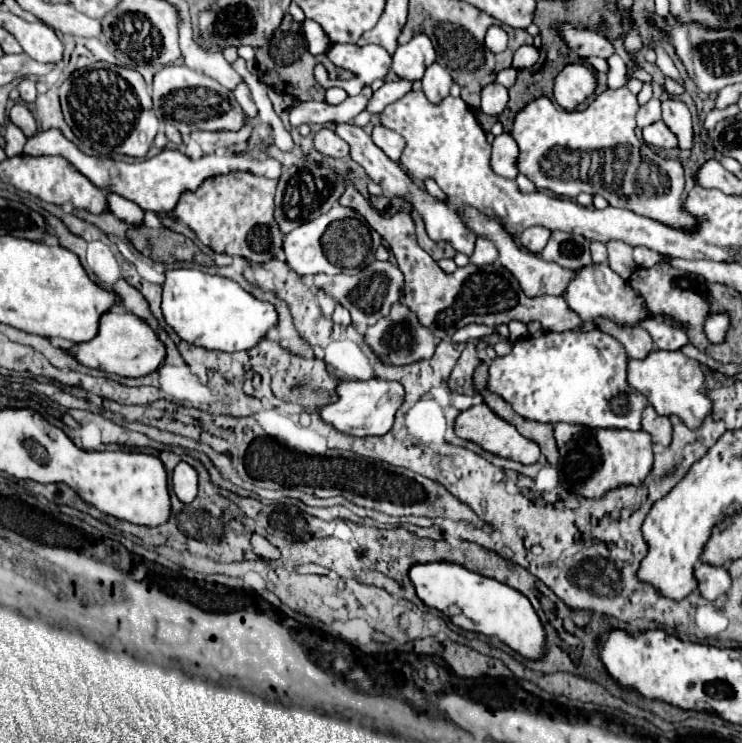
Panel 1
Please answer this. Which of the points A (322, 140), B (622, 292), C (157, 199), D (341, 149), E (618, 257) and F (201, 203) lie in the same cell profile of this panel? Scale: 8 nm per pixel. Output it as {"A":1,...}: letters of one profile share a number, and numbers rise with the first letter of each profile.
{"A":1,"B":2,"C":3,"D":1,"E":4,"F":5}

